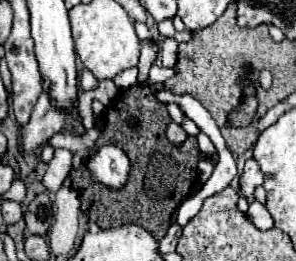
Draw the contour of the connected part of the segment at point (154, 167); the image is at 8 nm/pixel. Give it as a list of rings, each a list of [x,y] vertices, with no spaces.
[[[130,87],[128,91],[120,93],[108,107],[104,131],[96,141],[96,147],[118,145],[128,153],[132,161],[132,171],[126,187],[112,191],[102,183],[94,181],[86,167],[88,157],[82,159],[82,165],[76,173],[70,173],[70,185],[78,189],[82,211],[102,229],[136,223],[150,231],[156,239],[162,239],[166,235],[166,229],[170,227],[176,209],[190,195],[190,189],[198,179],[200,161],[196,137],[188,137],[188,141],[180,147],[172,145],[166,139],[164,131],[168,121],[170,115],[166,111],[166,105],[154,97],[150,87]]]

